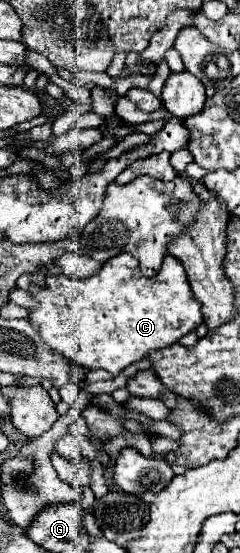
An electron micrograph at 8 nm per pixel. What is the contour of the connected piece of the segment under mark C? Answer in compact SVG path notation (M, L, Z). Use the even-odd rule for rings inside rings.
M119 254L107 260L103 268L89 278L47 276L47 286L47 290L29 290L41 302L37 310L31 310L29 320L39 326L43 340L47 340L51 348L89 370L103 368L117 376L123 368L139 362L149 352L175 344L181 336L189 334L199 326L199 322L203 322L201 304L193 298L193 292L185 282L185 272L173 256L167 256L167 260L163 262L163 272L159 272L155 280L141 276L137 258L133 258L131 254Z

